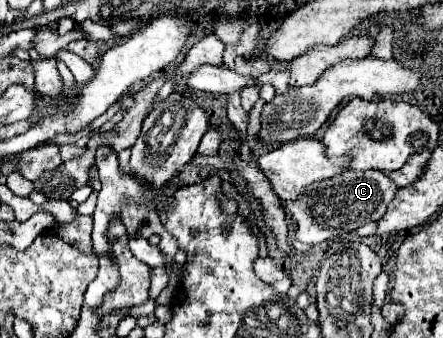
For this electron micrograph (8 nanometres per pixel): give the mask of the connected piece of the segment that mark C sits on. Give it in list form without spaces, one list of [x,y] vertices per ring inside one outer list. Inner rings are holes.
[[[345,171],[333,179],[313,183],[301,199],[287,201],[287,211],[295,223],[297,239],[307,245],[315,245],[327,241],[331,235],[343,235],[365,223],[379,221],[397,191],[399,187],[383,171]]]

